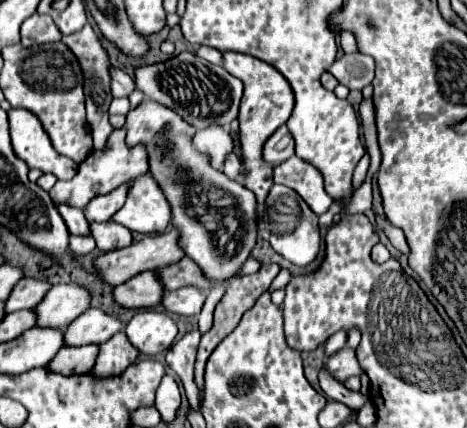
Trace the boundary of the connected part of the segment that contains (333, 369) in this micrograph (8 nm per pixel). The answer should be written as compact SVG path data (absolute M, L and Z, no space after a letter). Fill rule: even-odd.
M344 347L338 353L334 353L330 359L326 359L324 369L336 379L336 381L346 381L350 375L360 375L362 369L356 361L354 349Z

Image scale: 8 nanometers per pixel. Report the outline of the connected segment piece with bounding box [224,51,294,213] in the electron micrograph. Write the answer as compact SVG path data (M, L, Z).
M224 53L224 69L238 77L244 83L244 97L240 103L240 147L244 155L244 167L246 167L246 177L242 185L246 185L250 191L254 191L258 199L258 211L264 211L264 199L272 187L272 165L260 161L260 151L264 145L264 139L272 135L280 125L284 125L294 109L294 91L290 89L290 83L282 77L280 71L276 71L272 65L244 55L244 53Z

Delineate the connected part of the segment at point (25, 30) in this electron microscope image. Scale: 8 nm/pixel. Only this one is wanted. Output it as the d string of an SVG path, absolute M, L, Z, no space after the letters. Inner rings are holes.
M34 13L22 23L22 45L30 47L34 43L56 43L60 41L60 31L50 19L50 15L40 15Z

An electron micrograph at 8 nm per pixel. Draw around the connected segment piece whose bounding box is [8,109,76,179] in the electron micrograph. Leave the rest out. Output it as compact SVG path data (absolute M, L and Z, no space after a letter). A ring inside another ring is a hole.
M10 109L10 137L12 147L30 169L54 173L58 179L72 179L76 175L76 163L64 155L58 155L50 143L38 117L28 109Z

